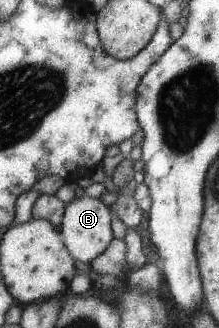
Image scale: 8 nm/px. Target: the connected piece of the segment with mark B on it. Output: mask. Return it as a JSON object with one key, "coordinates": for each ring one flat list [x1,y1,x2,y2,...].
{"coordinates":[[87,195,74,197,65,204,65,209,61,218,61,235,66,250,73,260,80,262,90,262,104,249,113,239,111,231,111,210,109,204,102,202,98,197,91,198]]}

